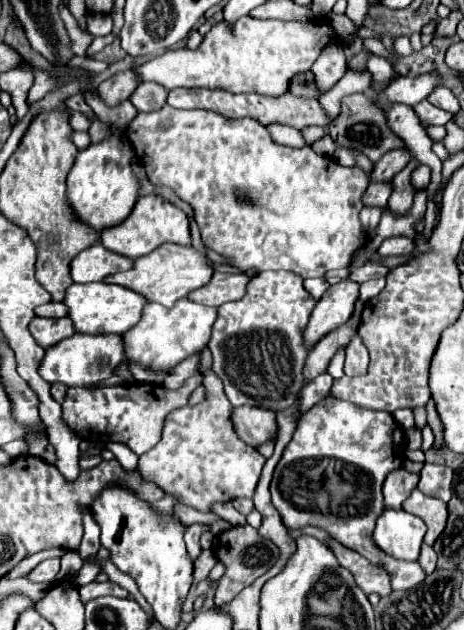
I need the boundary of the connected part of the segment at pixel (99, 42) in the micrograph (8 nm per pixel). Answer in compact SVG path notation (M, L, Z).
M112 33L108 34L108 36L95 37L94 41L87 50L87 57L91 58L97 52L103 50L108 44L111 44L115 38L116 37Z

